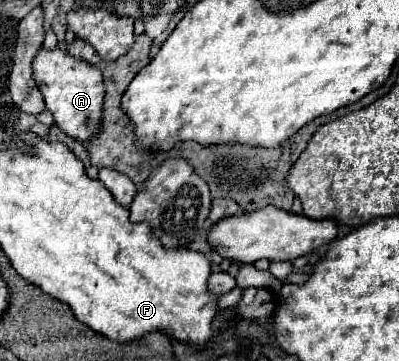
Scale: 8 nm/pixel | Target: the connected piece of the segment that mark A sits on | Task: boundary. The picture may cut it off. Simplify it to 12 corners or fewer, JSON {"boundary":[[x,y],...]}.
{"boundary":[[40,49],[34,79],[54,123],[80,143],[102,125],[102,71]]}

